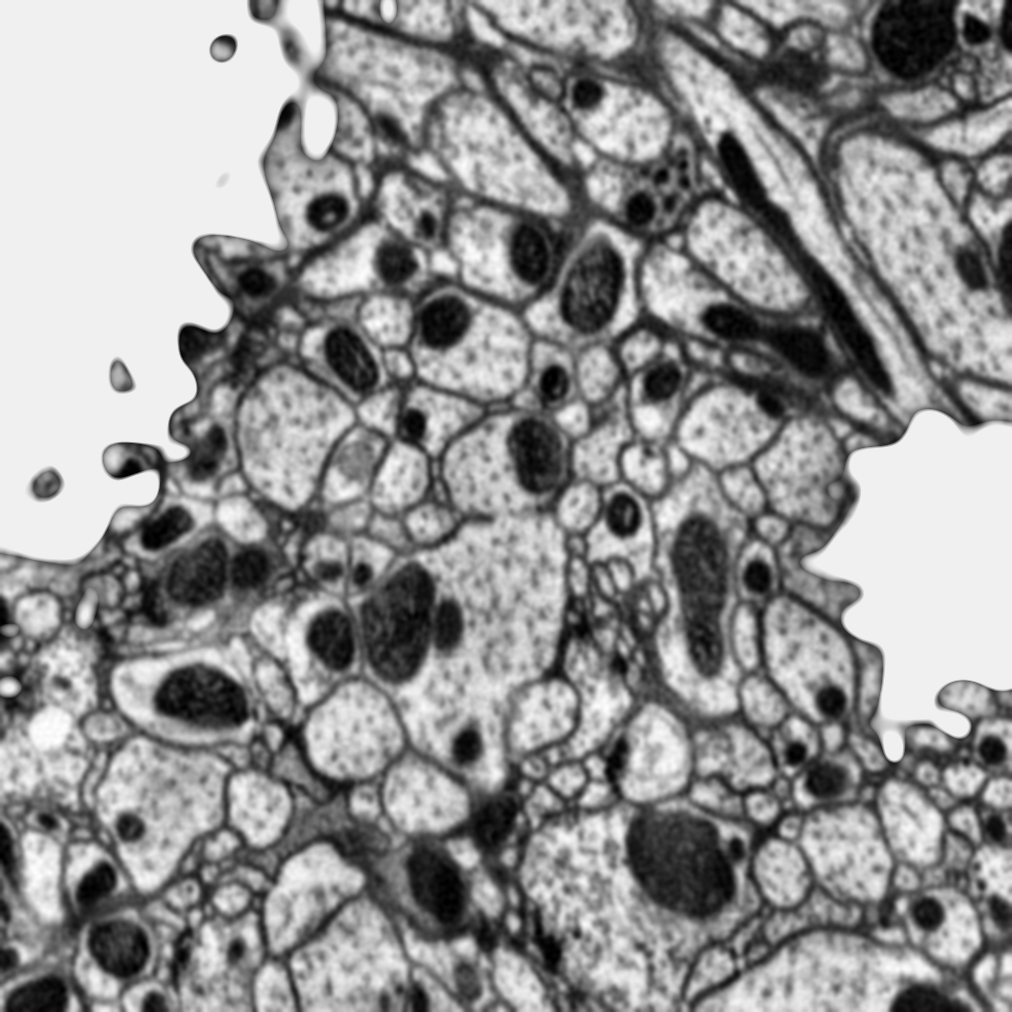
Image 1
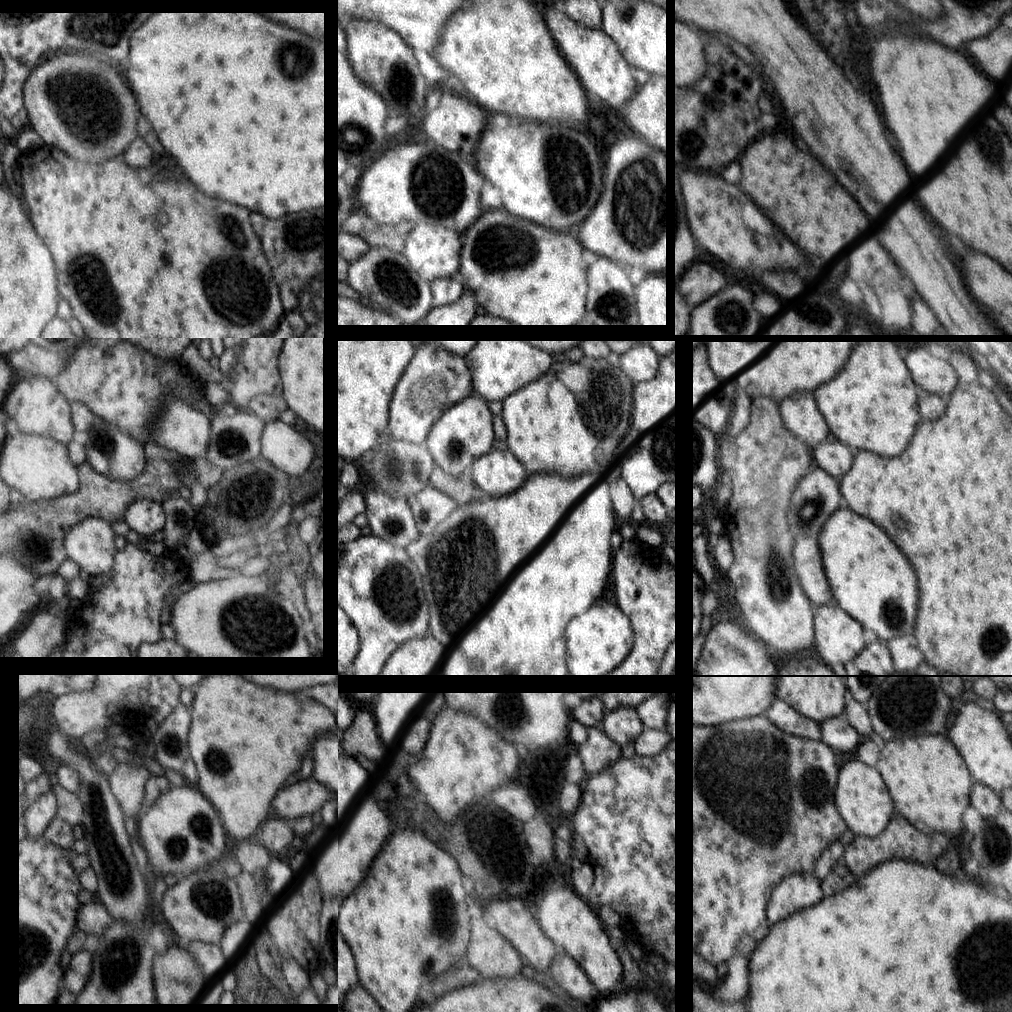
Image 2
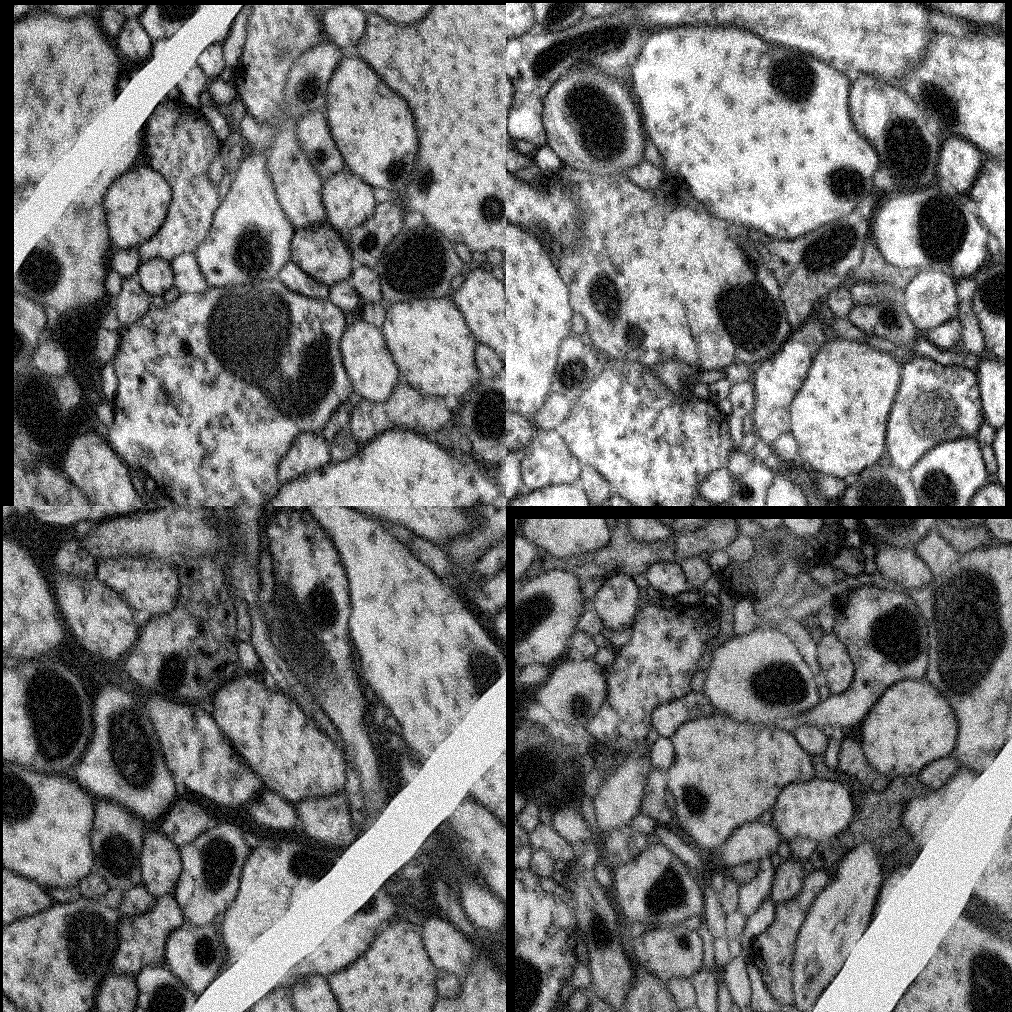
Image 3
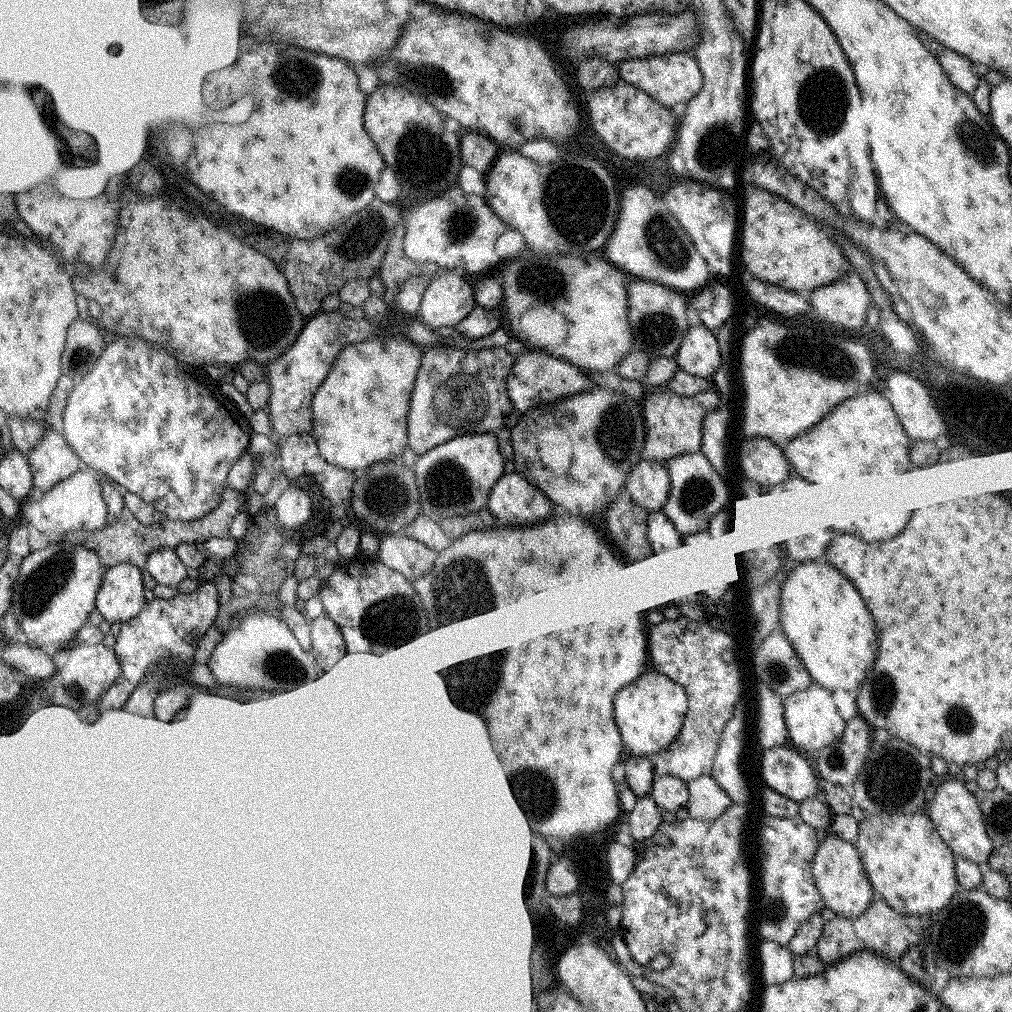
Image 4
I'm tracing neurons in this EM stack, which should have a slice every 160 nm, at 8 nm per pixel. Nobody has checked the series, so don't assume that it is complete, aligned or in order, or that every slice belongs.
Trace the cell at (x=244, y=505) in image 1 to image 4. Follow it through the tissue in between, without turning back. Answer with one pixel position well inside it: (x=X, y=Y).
(x=295, y=507)

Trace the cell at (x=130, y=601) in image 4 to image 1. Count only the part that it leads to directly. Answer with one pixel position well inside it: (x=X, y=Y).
(x=38, y=616)

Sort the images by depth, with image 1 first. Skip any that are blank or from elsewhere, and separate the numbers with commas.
1, 2, 3, 4

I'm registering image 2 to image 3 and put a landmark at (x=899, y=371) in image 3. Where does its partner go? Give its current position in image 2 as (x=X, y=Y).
(x=406, y=345)

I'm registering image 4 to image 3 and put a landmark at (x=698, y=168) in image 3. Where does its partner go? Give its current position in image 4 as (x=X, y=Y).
(x=215, y=164)

